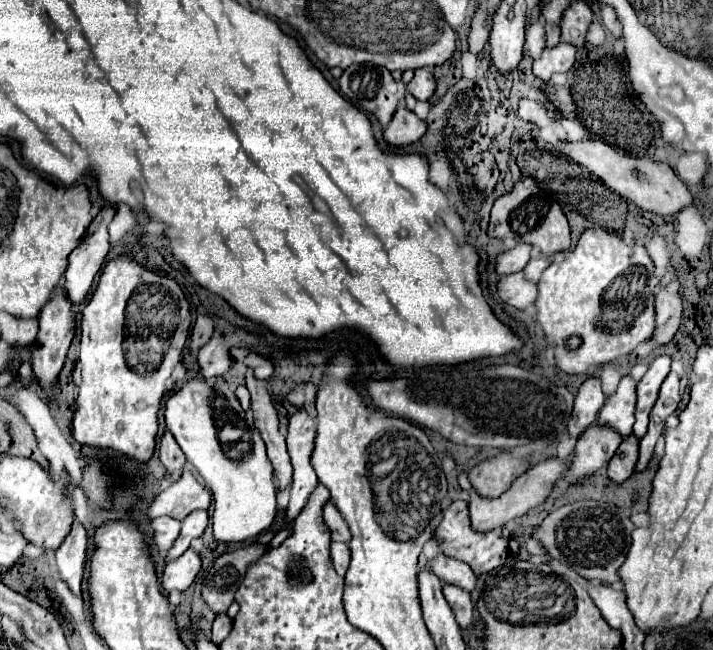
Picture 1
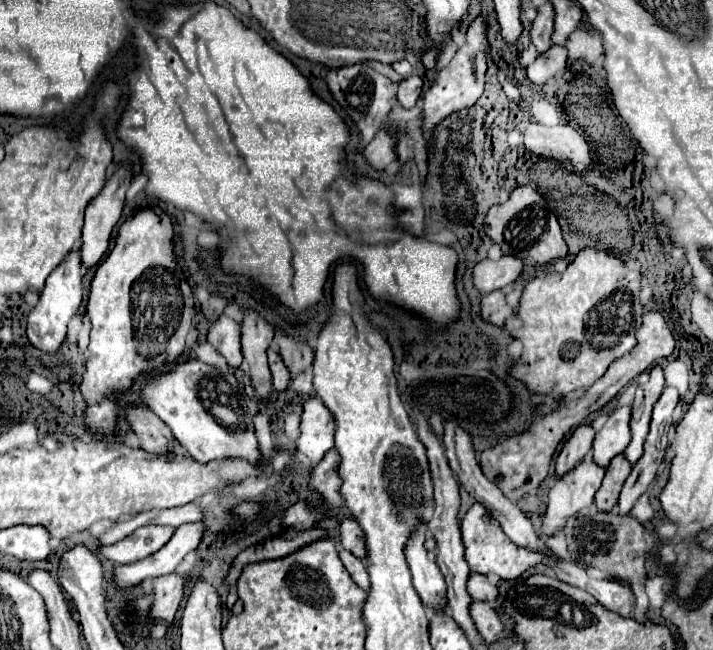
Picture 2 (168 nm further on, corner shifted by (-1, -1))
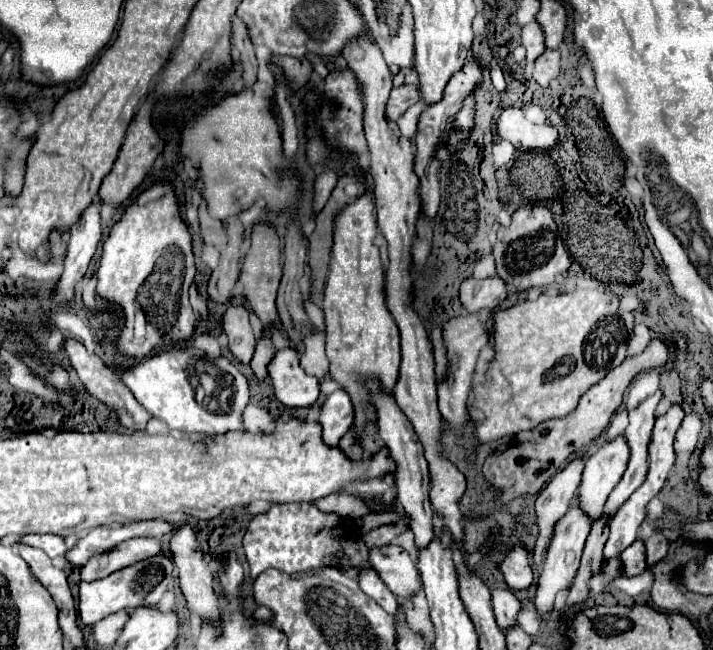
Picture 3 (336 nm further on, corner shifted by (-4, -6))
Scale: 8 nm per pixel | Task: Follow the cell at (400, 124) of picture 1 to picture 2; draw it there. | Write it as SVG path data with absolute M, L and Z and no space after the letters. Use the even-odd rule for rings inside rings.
M378 130L374 140L362 150L362 156L366 158L366 162L376 168L376 170L384 170L390 162L396 160L396 154L392 154L394 150L394 142L392 136L388 136L384 130Z

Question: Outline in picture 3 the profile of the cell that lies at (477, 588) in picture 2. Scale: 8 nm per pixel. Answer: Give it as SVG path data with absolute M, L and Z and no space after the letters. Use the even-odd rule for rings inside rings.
M493 589L491 591L491 603L493 603L495 621L501 629L517 625L515 619L517 619L517 613L519 613L521 605L509 589Z

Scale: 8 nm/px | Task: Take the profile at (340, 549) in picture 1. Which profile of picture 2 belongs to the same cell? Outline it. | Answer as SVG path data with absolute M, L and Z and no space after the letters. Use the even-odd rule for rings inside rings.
M340 550L340 560L346 566L346 570L350 572L352 580L362 588L368 590L368 568L364 566L364 562L360 558L356 558L354 554L350 554L348 550Z

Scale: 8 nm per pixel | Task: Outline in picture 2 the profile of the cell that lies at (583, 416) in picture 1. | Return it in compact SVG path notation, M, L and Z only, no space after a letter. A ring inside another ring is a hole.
M580 426L564 444L562 452L556 458L556 478L562 478L574 466L578 466L592 450L592 440L594 440L594 430L592 426Z

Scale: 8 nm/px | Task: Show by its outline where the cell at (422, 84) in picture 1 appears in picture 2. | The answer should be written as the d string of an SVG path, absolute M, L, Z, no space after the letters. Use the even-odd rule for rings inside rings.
M412 74L410 78L404 78L400 84L398 84L398 102L404 106L404 108L412 108L416 106L420 94L422 94L422 84L424 80L418 76L418 74Z

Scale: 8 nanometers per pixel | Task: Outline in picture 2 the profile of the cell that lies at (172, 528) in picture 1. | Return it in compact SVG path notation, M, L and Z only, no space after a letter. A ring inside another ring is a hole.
M144 526L126 536L124 540L104 546L102 556L112 564L132 564L158 552L174 534L172 526Z

